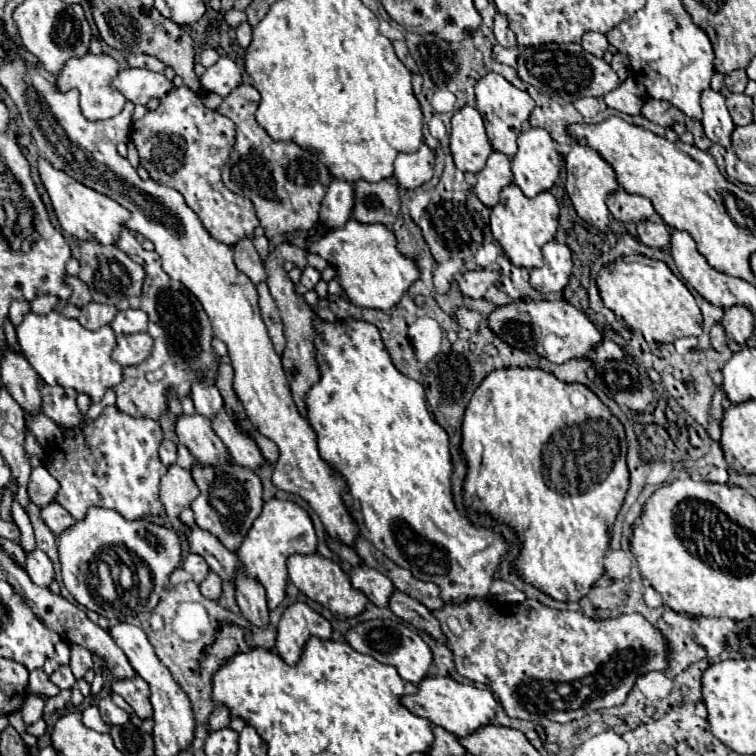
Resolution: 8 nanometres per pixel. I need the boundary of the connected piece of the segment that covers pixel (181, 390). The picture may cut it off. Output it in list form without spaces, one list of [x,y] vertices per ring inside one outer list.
[[[128,228],[120,230],[116,244],[146,270],[140,308],[150,318],[148,334],[154,338],[152,354],[142,364],[124,368],[124,378],[116,386],[116,406],[130,416],[160,418],[168,404],[168,392],[174,392],[178,398],[184,398],[190,394],[190,386],[198,378],[214,380],[218,358],[212,354],[212,328],[198,298],[186,286],[172,280],[162,270],[162,260],[156,252],[146,252]]]

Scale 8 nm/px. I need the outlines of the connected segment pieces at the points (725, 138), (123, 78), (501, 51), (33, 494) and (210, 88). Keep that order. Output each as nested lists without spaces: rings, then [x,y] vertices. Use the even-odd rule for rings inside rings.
[[[706,88],[702,92],[702,126],[706,136],[712,142],[722,144],[724,148],[730,146],[730,134],[734,130],[734,122],[730,118],[730,112],[726,108],[726,96],[722,92],[716,92],[712,88]]]
[[[126,68],[112,80],[112,88],[132,104],[146,104],[152,98],[164,98],[172,90],[172,82],[158,72]]]
[[[498,44],[498,46],[494,46],[492,56],[494,56],[498,62],[516,68],[516,60],[518,60],[518,56],[520,56],[520,50],[518,50],[518,46],[514,46],[514,48],[504,48],[504,46]]]
[[[44,466],[34,468],[28,480],[28,498],[36,506],[46,506],[54,500],[56,492],[58,492],[58,482],[50,476],[50,472]]]
[[[220,58],[214,66],[206,68],[206,72],[200,76],[200,82],[206,92],[226,96],[230,90],[234,90],[234,86],[238,86],[238,82],[242,82],[242,76],[230,58]]]

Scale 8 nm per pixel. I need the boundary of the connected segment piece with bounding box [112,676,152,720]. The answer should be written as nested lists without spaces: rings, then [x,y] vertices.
[[[134,676],[134,678],[124,678],[124,680],[112,680],[112,692],[120,694],[142,720],[152,716],[150,700],[148,700],[150,686],[144,678]]]

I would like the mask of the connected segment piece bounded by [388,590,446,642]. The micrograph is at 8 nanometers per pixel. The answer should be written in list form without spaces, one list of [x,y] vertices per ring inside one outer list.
[[[394,590],[392,596],[390,596],[390,602],[388,602],[388,608],[390,608],[398,618],[410,622],[414,628],[428,632],[434,640],[446,642],[446,638],[442,638],[442,630],[440,630],[440,626],[438,626],[438,620],[432,616],[432,612],[430,612],[424,604],[420,604],[418,600],[410,598],[408,594]]]

